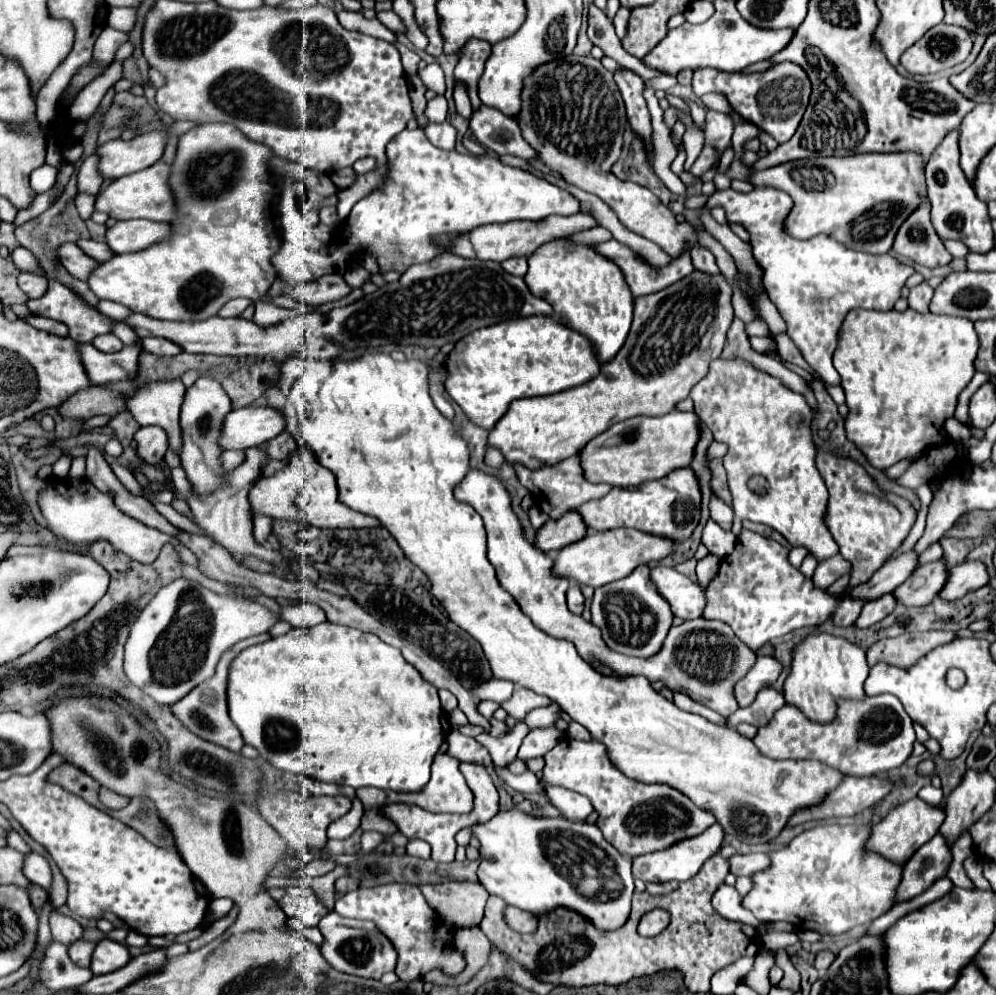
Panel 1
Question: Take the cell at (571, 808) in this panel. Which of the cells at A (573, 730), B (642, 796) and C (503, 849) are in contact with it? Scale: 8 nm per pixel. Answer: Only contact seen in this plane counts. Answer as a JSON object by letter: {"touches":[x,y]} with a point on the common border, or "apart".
{"A":"apart","B":{"touches":[575,791]},"C":{"touches":[570,819]}}

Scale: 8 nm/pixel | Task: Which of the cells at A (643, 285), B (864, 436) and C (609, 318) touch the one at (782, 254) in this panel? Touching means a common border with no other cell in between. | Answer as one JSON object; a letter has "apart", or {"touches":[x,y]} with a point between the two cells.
{"A":"apart","B":{"touches":[839,330]},"C":"apart"}

